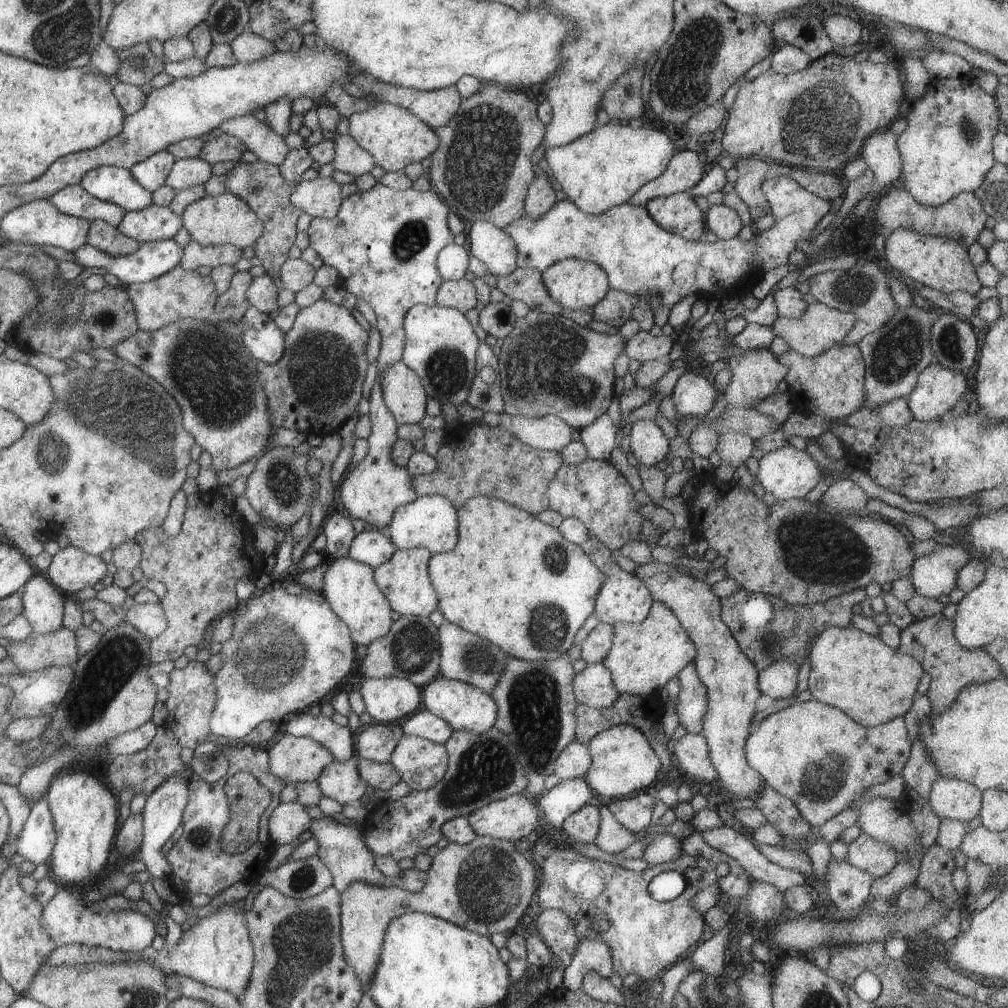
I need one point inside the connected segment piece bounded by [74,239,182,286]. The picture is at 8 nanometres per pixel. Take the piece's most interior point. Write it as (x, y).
(152, 259)

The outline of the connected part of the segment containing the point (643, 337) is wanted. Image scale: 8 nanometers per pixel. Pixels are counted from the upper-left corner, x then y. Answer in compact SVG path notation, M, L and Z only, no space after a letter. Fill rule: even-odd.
M637 331L625 340L624 352L629 358L637 362L665 360L674 341L674 336L651 336L649 331Z

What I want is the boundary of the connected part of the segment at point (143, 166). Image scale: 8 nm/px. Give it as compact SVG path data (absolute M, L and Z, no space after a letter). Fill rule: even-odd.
M159 151L134 164L128 171L149 192L164 185L176 158L169 151Z

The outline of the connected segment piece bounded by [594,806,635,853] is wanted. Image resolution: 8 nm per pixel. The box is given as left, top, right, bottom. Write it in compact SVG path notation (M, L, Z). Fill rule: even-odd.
M599 806L598 831L594 838L594 844L600 852L617 853L625 850L629 844L635 841L634 834L615 820L615 817L605 806Z

